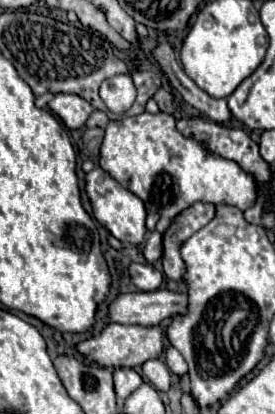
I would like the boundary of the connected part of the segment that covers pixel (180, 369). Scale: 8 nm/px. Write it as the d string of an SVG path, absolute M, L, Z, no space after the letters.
M167 347L167 351L165 351L165 363L177 375L185 375L187 373L187 363L185 363L185 359L181 357L181 353L175 347Z

